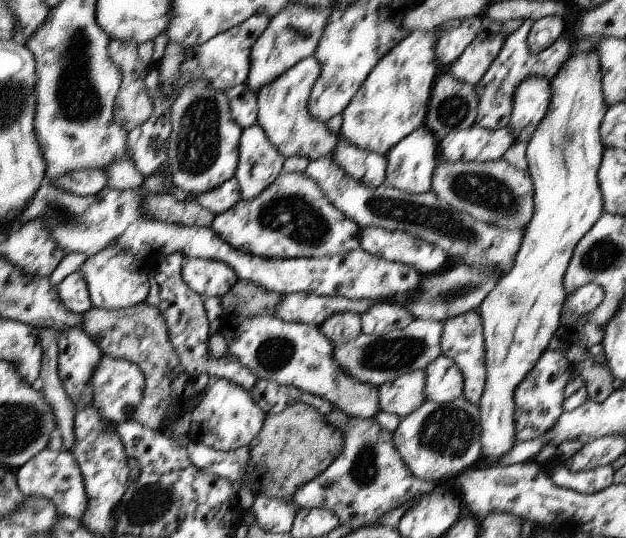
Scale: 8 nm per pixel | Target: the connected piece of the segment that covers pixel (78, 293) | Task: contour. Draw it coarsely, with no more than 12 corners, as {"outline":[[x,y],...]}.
{"outline":[[80,270],[57,286],[61,303],[82,315],[92,308],[87,283]]}

